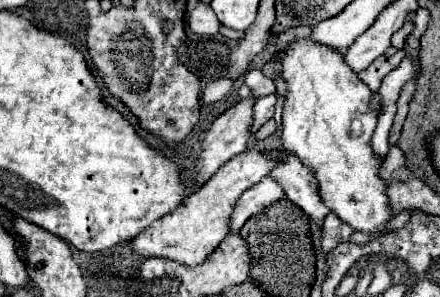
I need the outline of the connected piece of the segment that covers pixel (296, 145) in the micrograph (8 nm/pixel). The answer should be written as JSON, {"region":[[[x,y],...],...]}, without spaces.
{"region":[[[312,38],[292,40],[288,50],[282,52],[282,78],[286,82],[286,100],[282,112],[284,148],[296,154],[304,166],[310,166],[318,178],[324,204],[342,222],[362,232],[374,232],[382,228],[392,218],[392,210],[388,206],[386,184],[378,176],[382,160],[376,158],[370,148],[370,138],[378,120],[378,112],[370,106],[372,90],[358,78],[356,72],[348,68],[348,64],[344,64],[344,58],[338,50],[328,48],[326,44],[316,44]]]}

